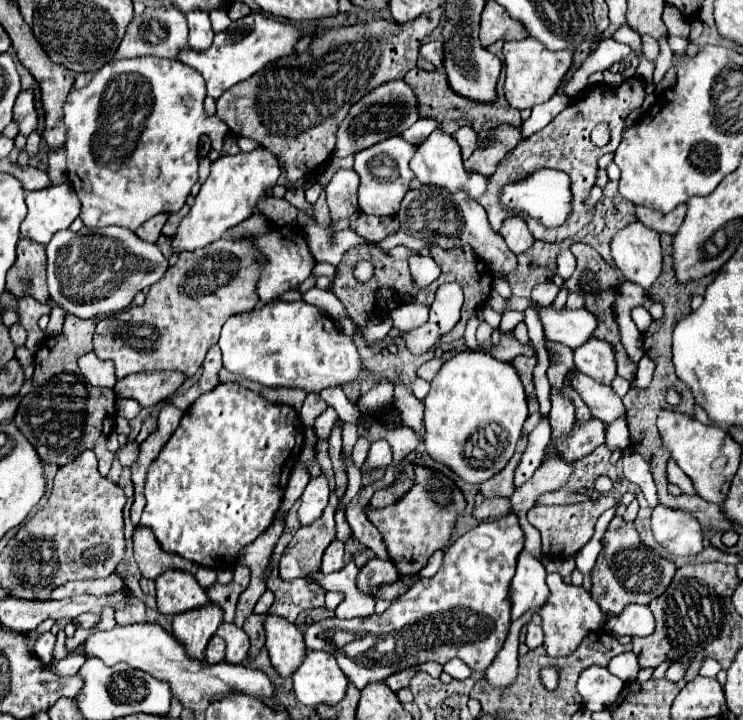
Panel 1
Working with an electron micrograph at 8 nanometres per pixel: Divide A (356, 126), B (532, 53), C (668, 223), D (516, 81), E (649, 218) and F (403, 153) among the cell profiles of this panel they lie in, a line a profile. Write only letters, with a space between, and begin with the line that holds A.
A
B D
C E
F

